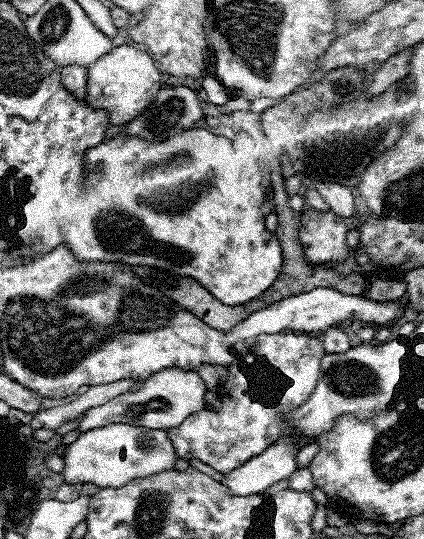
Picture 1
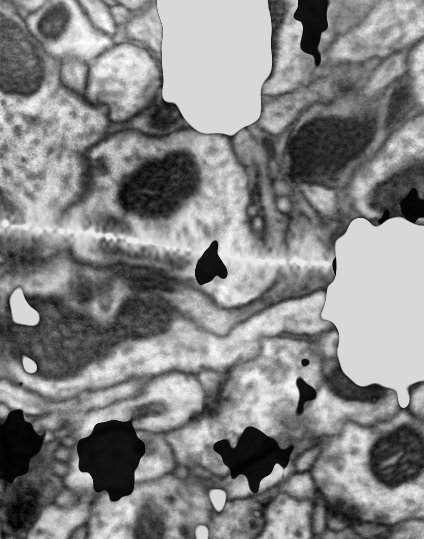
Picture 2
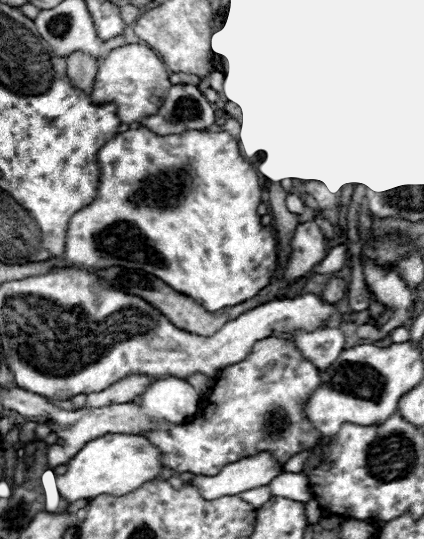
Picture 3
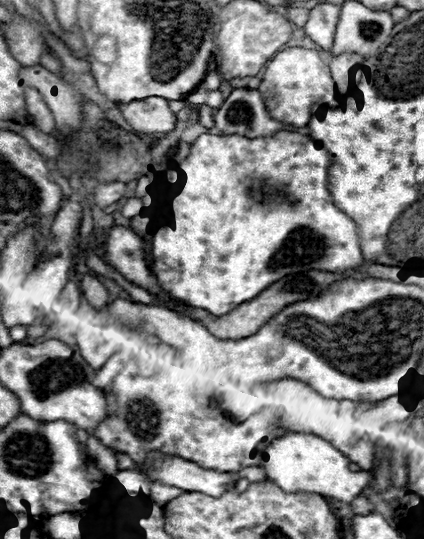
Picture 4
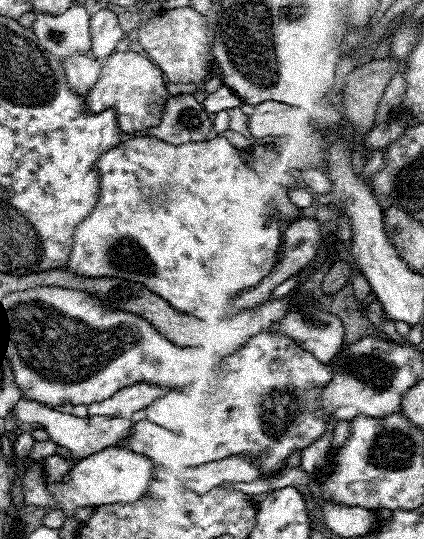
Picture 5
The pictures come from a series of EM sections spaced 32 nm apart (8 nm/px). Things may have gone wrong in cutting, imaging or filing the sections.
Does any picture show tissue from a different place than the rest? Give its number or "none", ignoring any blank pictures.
none

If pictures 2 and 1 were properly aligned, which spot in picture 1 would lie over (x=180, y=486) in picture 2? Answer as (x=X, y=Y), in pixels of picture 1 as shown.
(x=180, y=483)

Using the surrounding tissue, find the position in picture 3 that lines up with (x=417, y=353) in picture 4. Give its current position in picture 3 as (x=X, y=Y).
(x=11, y=350)

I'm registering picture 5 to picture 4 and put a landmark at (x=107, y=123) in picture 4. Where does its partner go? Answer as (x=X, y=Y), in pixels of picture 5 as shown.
(x=321, y=112)

